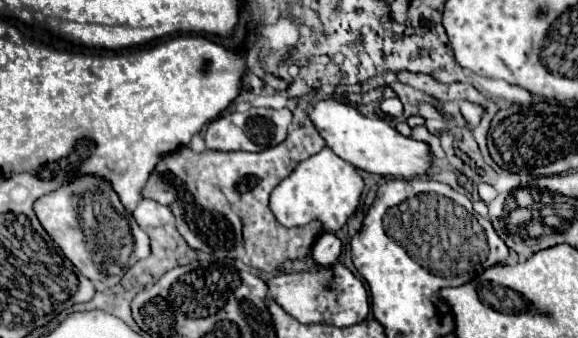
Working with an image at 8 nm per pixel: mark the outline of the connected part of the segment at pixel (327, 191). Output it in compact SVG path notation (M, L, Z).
M328 146L318 154L300 162L290 176L286 176L270 194L270 210L276 220L286 226L304 226L312 220L320 220L326 232L338 232L350 214L356 210L364 182L358 176L356 168L336 156Z

